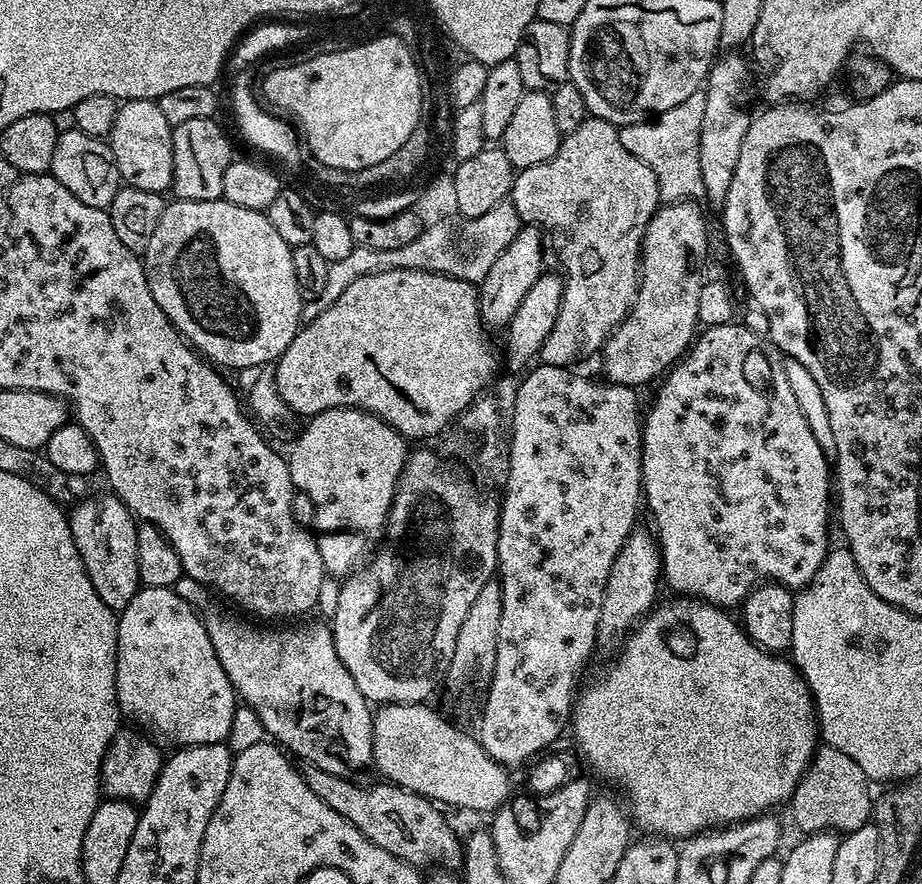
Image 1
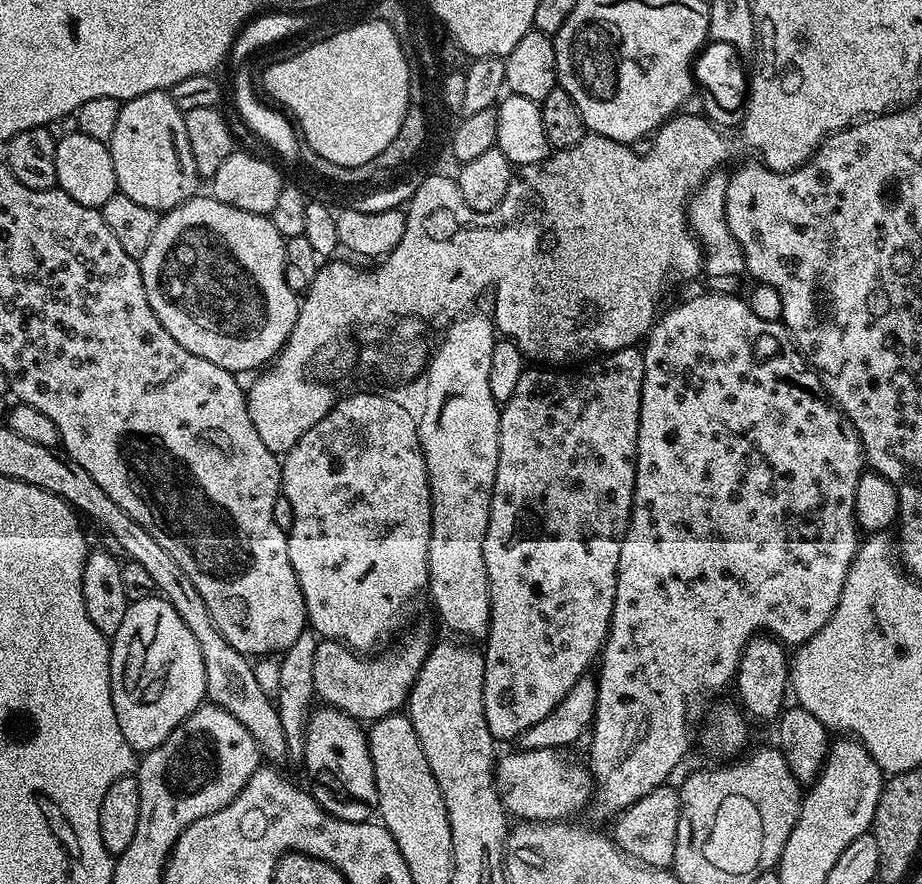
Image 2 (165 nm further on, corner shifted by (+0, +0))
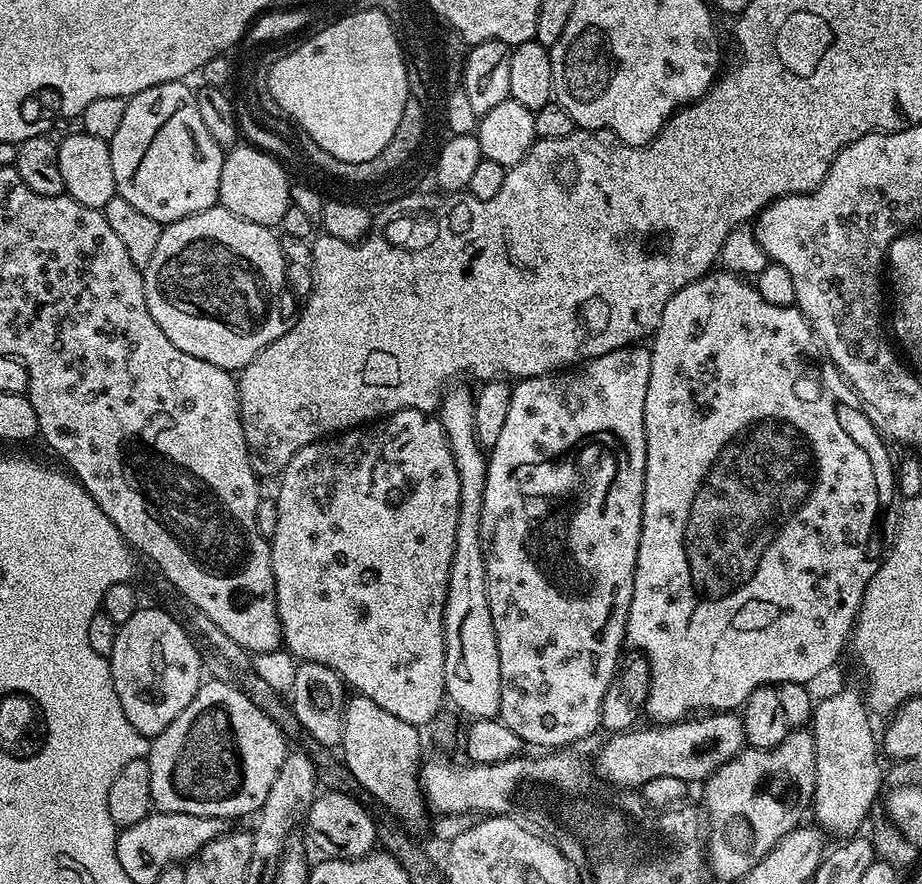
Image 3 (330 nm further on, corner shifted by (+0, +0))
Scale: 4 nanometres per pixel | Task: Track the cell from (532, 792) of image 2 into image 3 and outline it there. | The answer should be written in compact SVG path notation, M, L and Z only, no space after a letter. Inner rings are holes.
M732 710L685 718L667 726L647 727L637 727L607 737L609 740L594 763L594 772L600 780L620 790L640 790L646 782L650 782L650 778L663 776L682 778L685 782L703 782L726 761L739 754L746 744L741 717Z

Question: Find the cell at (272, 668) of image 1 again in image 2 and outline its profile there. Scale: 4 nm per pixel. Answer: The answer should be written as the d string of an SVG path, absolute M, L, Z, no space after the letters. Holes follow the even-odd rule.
M317 707L308 720L302 762L322 787L329 788L334 795L348 800L345 804L329 803L327 809L332 816L337 816L339 820L350 820L361 815L360 804L375 805L378 790L374 778L372 749L368 747L368 737L361 721L355 720L353 716L348 716L338 708Z

